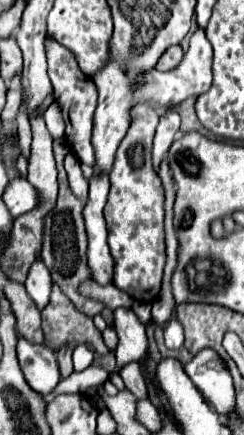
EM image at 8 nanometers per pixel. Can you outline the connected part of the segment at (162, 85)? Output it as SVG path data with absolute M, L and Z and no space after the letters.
M196 28L196 32L190 38L190 48L186 50L180 66L176 66L170 72L158 72L156 68L146 70L144 74L136 76L136 82L132 84L132 94L136 98L136 104L146 102L158 102L162 108L174 108L180 102L184 102L190 96L198 96L206 92L212 84L212 46L204 34L202 28Z

